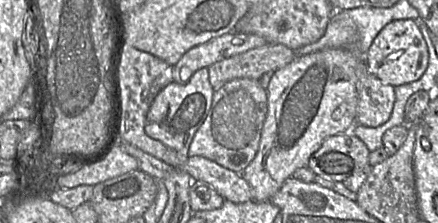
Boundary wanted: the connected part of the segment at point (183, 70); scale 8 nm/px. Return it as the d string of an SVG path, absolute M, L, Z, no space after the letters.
M231 31L209 41L194 46L185 52L173 66L173 81L186 83L200 68L234 55L246 52L267 44L267 41L256 34Z

